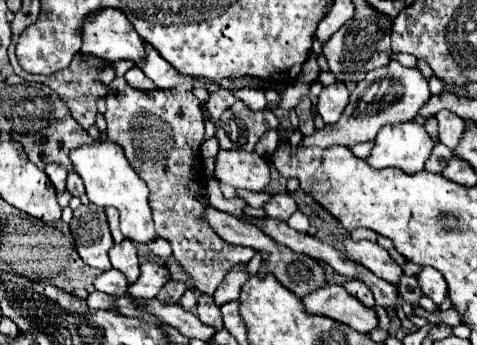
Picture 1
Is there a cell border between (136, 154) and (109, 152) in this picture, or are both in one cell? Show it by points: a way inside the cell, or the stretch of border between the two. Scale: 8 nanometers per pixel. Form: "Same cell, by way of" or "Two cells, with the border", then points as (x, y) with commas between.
Two cells, with the border (108, 139), (123, 147), (127, 161), (135, 170), (135, 173), (147, 184), (149, 188), (148, 202), (149, 207), (151, 207), (156, 232)

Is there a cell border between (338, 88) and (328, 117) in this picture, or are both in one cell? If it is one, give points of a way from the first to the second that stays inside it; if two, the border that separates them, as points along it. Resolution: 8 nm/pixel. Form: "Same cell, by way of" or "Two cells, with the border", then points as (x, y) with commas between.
Same cell, by way of (338, 103)

